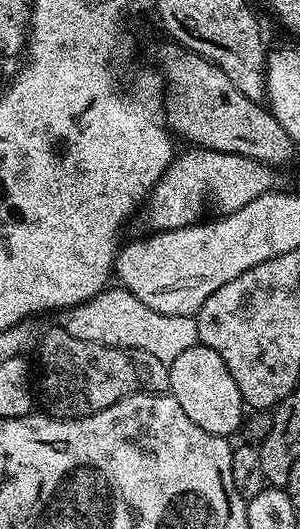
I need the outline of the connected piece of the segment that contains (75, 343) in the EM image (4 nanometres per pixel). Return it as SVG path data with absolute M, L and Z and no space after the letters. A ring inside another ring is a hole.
M54 326L51 332L42 336L42 345L38 348L38 384L36 380L36 400L41 411L55 420L79 420L81 416L91 416L126 396L137 392L169 393L169 368L165 360L148 354L148 350L139 348L117 348L104 346L100 342L84 342L84 338L72 338L60 326Z

